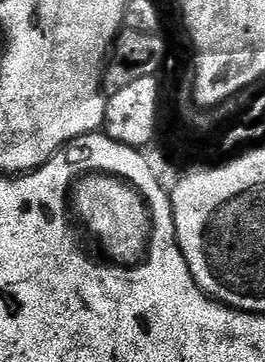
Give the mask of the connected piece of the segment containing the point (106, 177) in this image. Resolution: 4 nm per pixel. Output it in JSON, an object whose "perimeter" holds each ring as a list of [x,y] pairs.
{"perimeter":[[[86,168],[86,172],[78,172],[78,176],[73,176],[70,184],[66,184],[66,196],[62,196],[62,205],[66,207],[66,224],[70,224],[70,232],[74,232],[74,240],[78,240],[78,248],[82,248],[82,256],[86,256],[86,260],[102,268],[118,268],[118,272],[135,272],[137,268],[146,268],[146,264],[150,264],[150,256],[154,256],[154,239],[158,236],[156,222],[152,222],[154,203],[150,196],[146,196],[146,192],[138,192],[126,180],[121,180],[120,173],[106,172],[102,168]]]}

